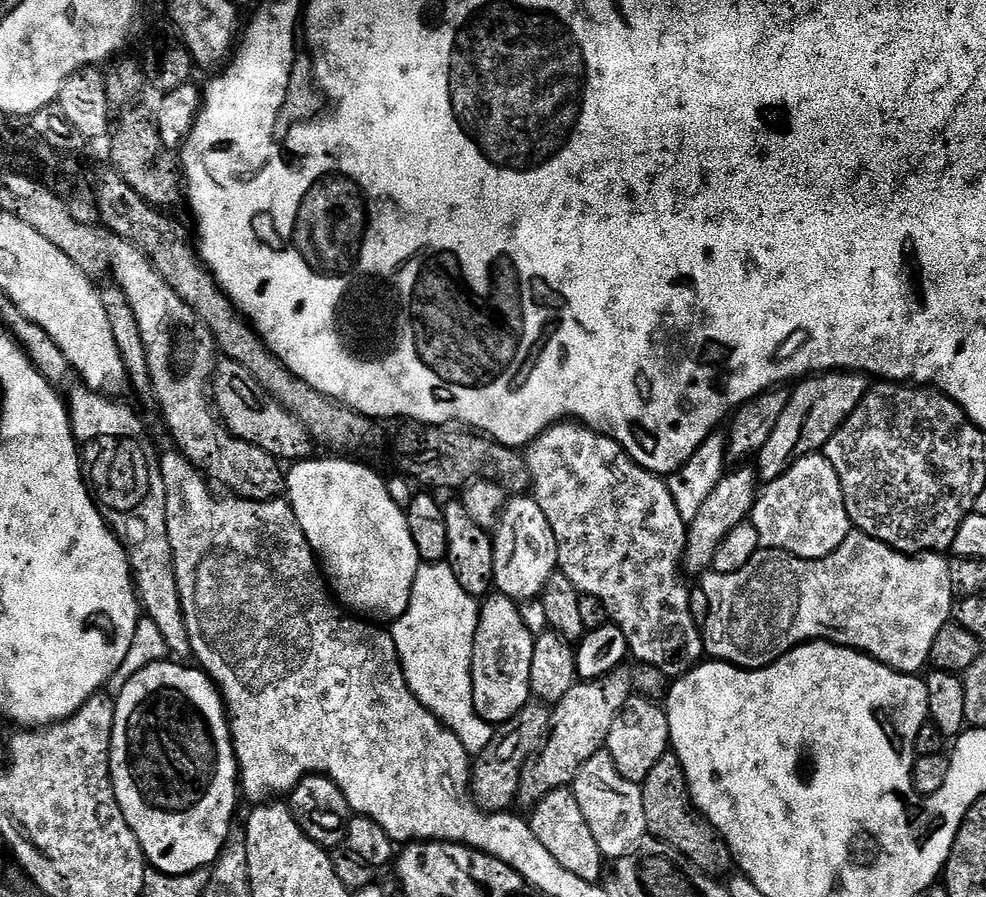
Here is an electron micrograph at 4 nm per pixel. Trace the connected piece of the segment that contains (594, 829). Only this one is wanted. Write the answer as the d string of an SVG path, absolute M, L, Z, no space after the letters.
M607 750L595 752L580 767L574 781L574 791L578 806L582 806L582 814L586 814L586 826L590 826L594 842L598 842L598 850L609 861L621 860L648 836L642 787L618 774L614 758L610 758Z

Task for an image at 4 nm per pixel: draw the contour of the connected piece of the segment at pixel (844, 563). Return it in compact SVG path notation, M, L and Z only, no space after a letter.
M859 530L849 532L846 542L842 542L842 546L838 546L838 550L834 550L826 558L818 558L817 560L803 560L777 548L761 548L754 554L754 558L750 558L750 562L746 562L746 566L742 566L742 570L734 570L730 574L722 574L715 570L704 573L702 587L708 603L708 617L702 627L705 653L713 661L735 664L738 668L751 670L769 668L775 660L782 658L790 649L807 641L828 640L832 644L841 644L844 648L852 648L855 652L864 652L867 656L873 656L875 660L890 666L895 672L923 673L932 654L934 638L938 638L938 630L942 630L942 626L946 626L950 622L950 617L954 612L954 593L950 586L949 561L944 559L943 555L935 552L923 554L896 552L889 544L883 544L880 540L876 540Z

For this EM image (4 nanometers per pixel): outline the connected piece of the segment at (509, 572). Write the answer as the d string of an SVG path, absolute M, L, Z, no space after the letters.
M516 494L505 503L496 521L494 535L494 578L495 591L511 600L523 602L534 600L558 571L558 546L542 506L528 494Z

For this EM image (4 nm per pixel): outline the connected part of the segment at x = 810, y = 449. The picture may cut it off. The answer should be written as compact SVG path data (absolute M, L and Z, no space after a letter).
M822 372L801 379L791 389L786 410L782 410L766 446L762 446L754 460L754 467L761 481L776 480L797 458L819 453L830 442L832 435L846 422L858 402L870 387L870 380L863 372Z

